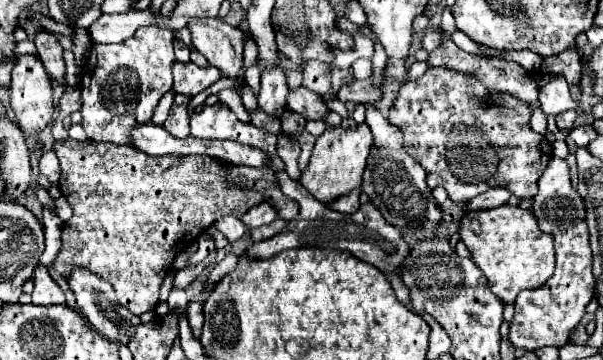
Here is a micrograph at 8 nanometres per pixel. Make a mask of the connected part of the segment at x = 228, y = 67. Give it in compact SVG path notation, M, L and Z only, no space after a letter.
M221 19L191 21L189 29L195 49L203 53L209 65L217 67L223 77L235 79L235 91L241 93L245 87L245 77L241 72L244 63L243 31Z

